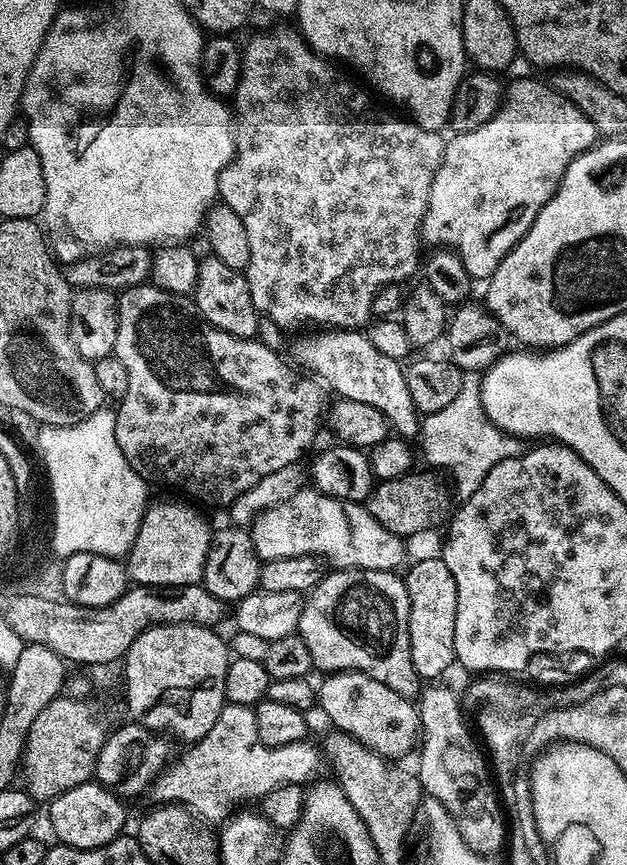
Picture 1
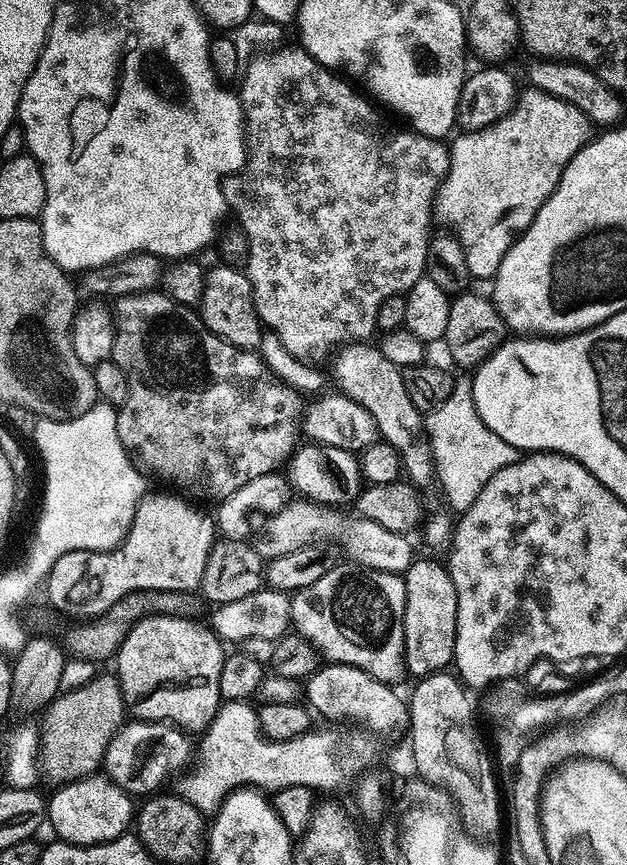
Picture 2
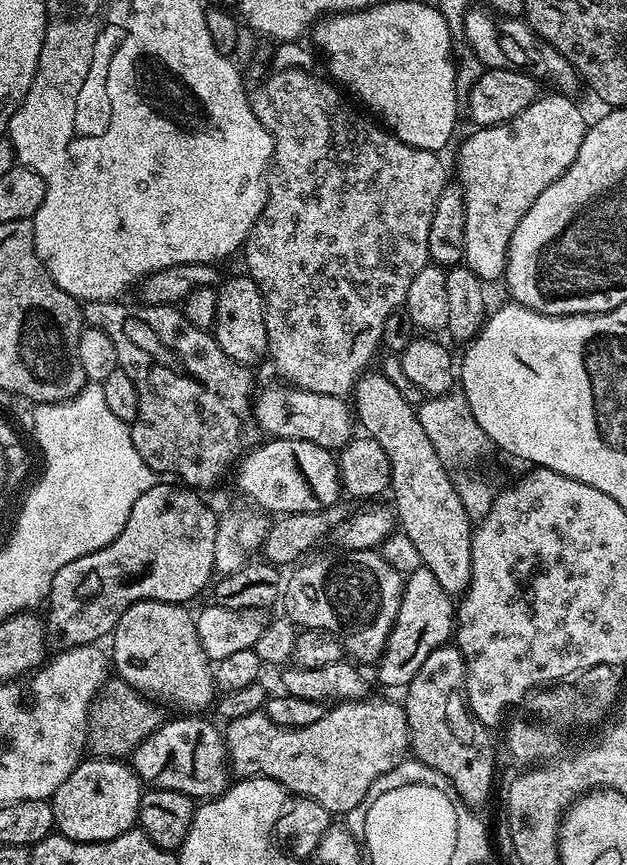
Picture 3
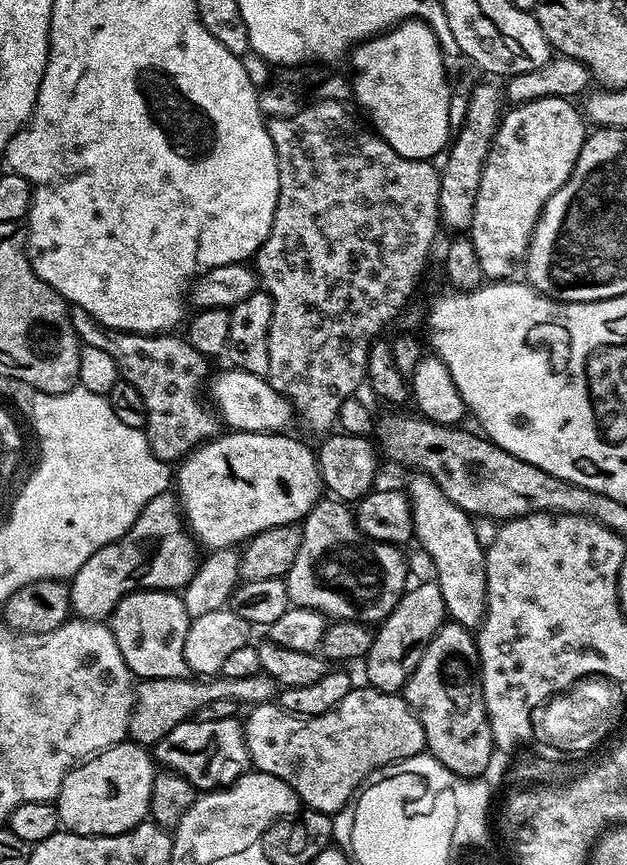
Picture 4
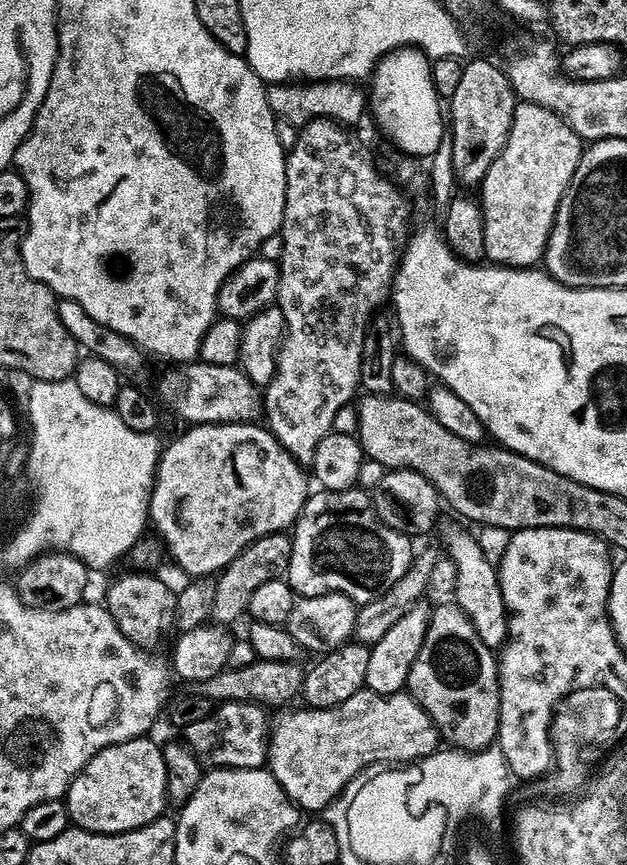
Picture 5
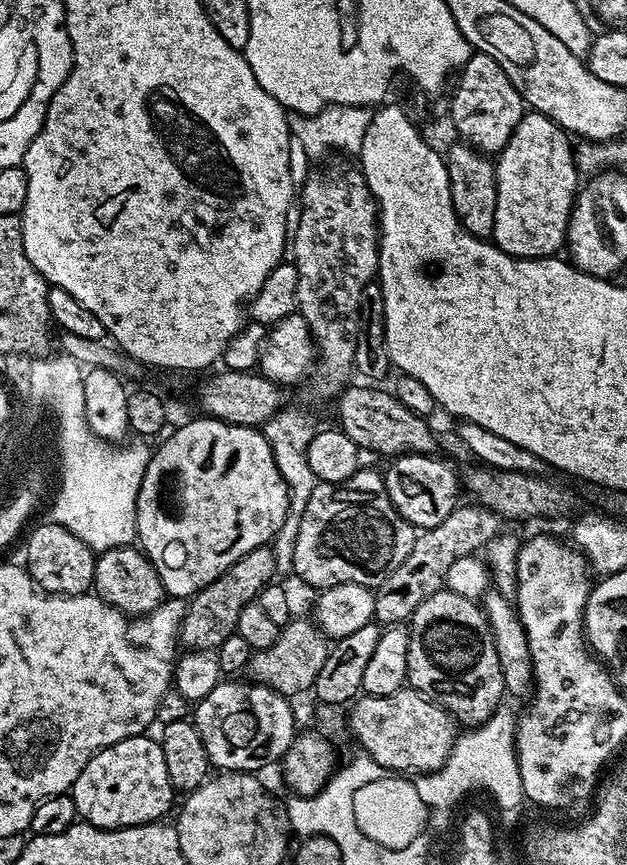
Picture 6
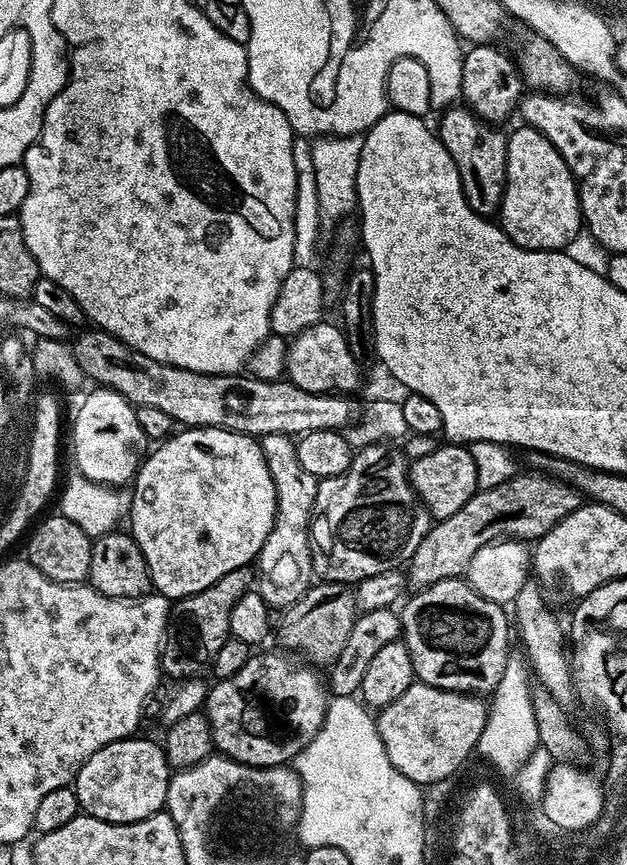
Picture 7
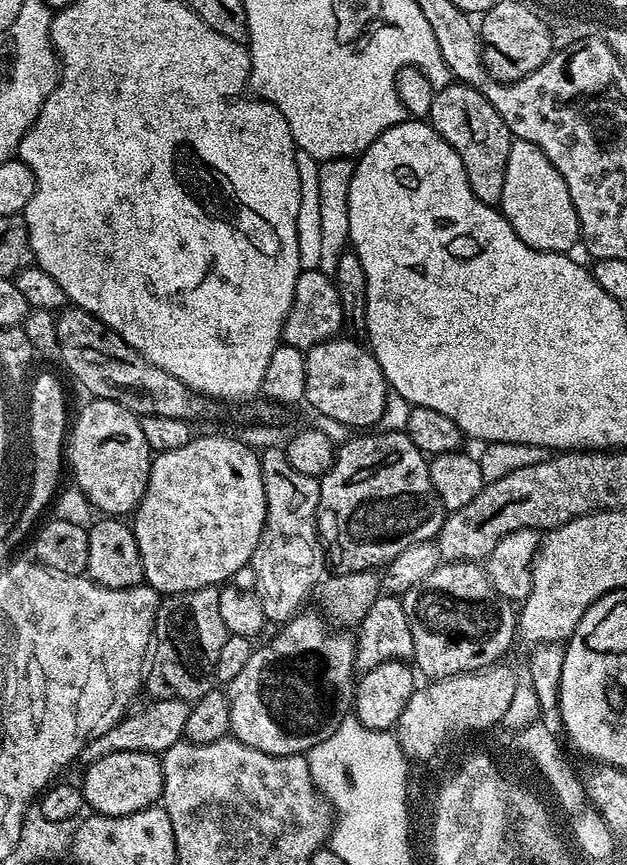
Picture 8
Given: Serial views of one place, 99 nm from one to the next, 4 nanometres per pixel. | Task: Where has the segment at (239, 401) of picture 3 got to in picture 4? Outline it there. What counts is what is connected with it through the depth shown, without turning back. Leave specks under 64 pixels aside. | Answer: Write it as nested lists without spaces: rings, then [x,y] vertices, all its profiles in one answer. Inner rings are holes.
[[[71,309],[72,325],[81,345],[98,346],[106,350],[118,366],[121,377],[142,394],[146,402],[146,422],[142,429],[154,454],[169,462],[179,462],[194,448],[217,435],[218,416],[200,397],[210,376],[209,357],[202,355],[190,341],[180,334],[141,334],[138,332],[115,332],[103,328],[86,310]]]

